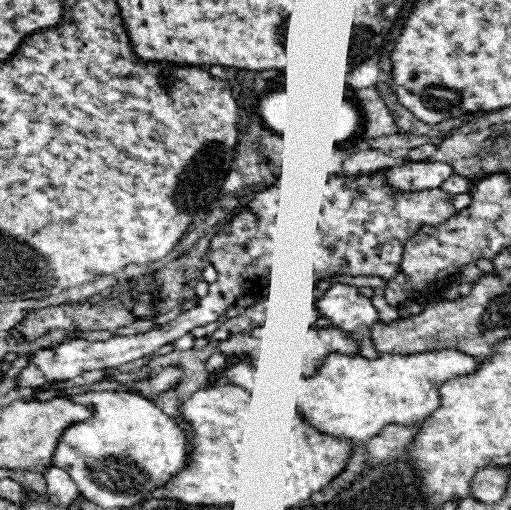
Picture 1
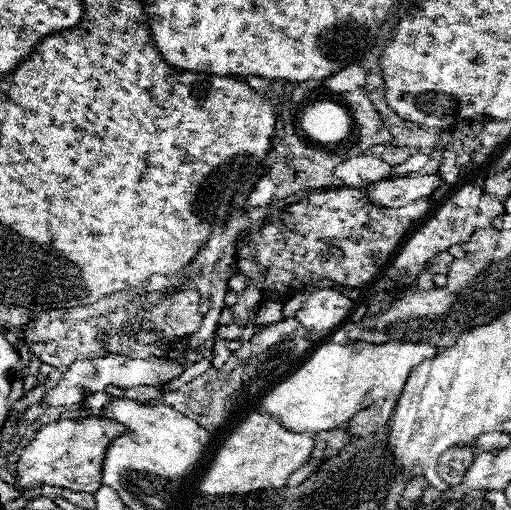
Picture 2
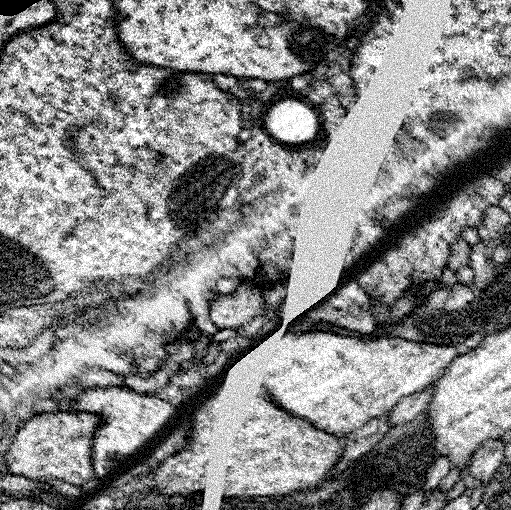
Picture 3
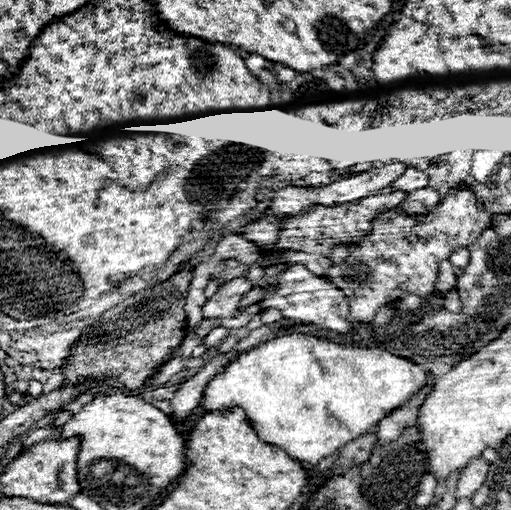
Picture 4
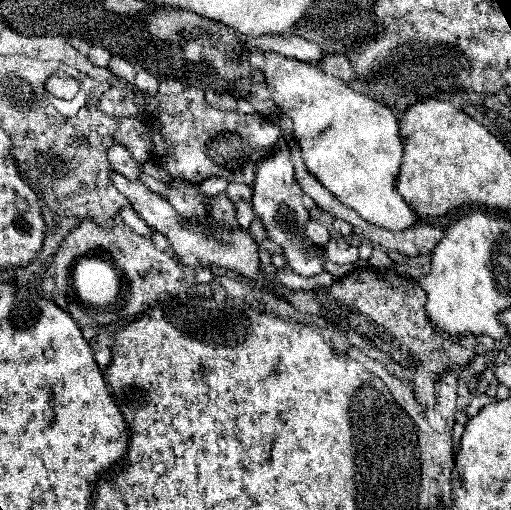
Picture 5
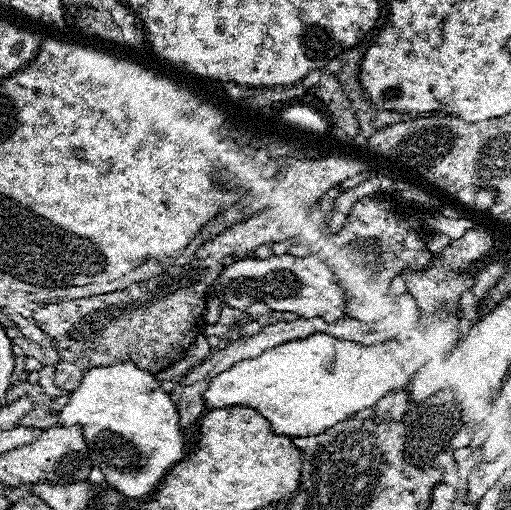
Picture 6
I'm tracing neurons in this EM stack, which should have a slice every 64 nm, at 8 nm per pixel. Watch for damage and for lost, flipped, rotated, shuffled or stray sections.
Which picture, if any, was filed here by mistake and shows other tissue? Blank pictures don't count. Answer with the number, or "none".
none

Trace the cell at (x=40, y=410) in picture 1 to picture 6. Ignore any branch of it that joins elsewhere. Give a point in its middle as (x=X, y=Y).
(x=61, y=455)

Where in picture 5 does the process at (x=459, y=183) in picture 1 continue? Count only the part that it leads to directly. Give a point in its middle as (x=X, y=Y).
(x=122, y=161)

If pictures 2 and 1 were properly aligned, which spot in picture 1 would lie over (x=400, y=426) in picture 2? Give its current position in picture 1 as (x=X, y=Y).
(x=435, y=440)

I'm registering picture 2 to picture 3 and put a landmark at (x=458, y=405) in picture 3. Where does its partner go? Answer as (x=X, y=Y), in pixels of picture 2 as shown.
(x=427, y=406)

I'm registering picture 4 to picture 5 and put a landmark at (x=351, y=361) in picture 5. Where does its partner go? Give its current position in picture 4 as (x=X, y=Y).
(x=112, y=287)

